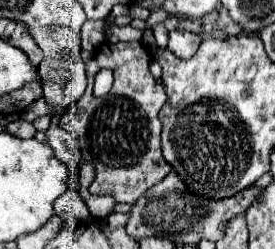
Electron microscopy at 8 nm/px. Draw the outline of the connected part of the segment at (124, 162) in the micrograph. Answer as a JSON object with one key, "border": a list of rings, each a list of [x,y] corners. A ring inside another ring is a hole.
{"border":[[[103,43],[87,63],[89,85],[85,93],[61,117],[61,125],[77,137],[83,159],[95,167],[91,195],[109,195],[117,203],[133,203],[173,169],[161,155],[161,121],[157,113],[165,103],[165,91],[157,87],[149,73],[151,59],[151,53],[141,43]],[[103,67],[115,73],[115,83],[107,97],[95,97],[91,83]]]}

